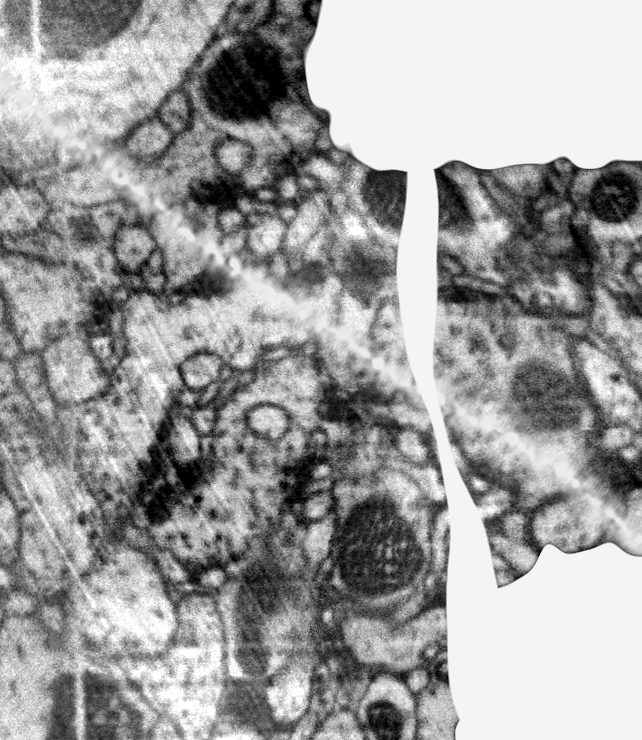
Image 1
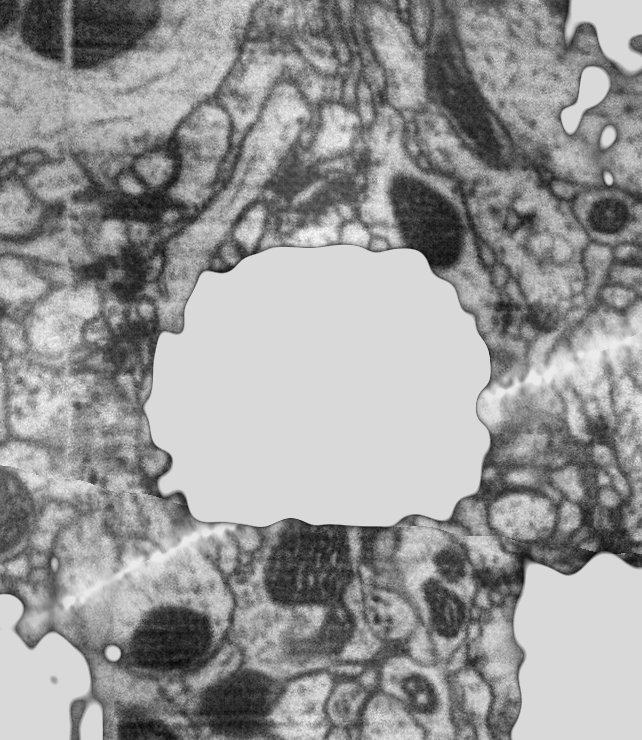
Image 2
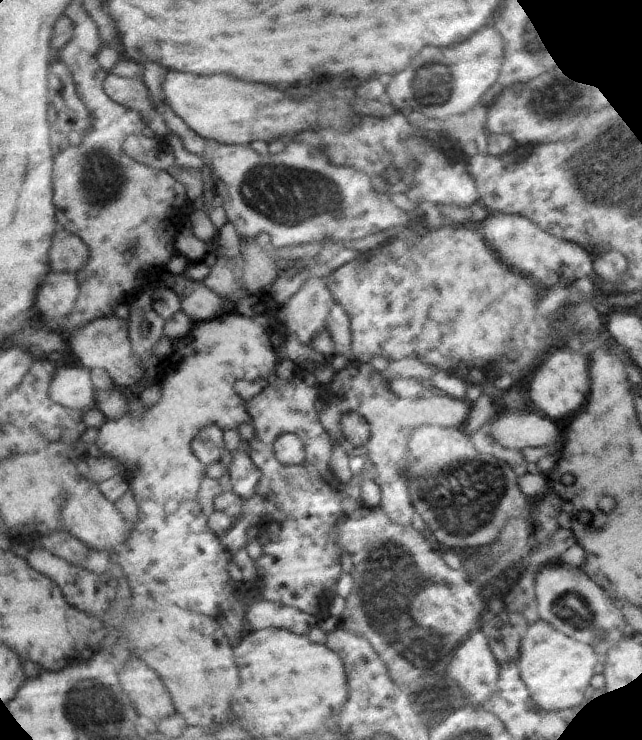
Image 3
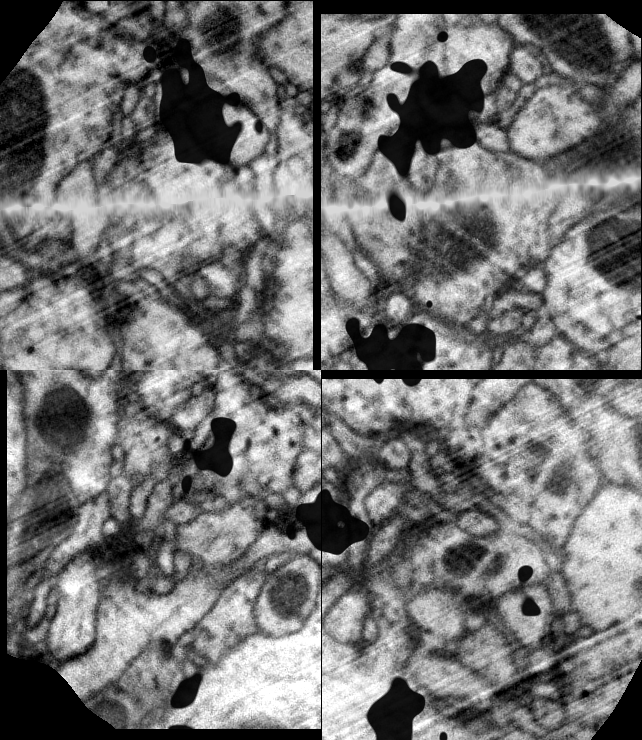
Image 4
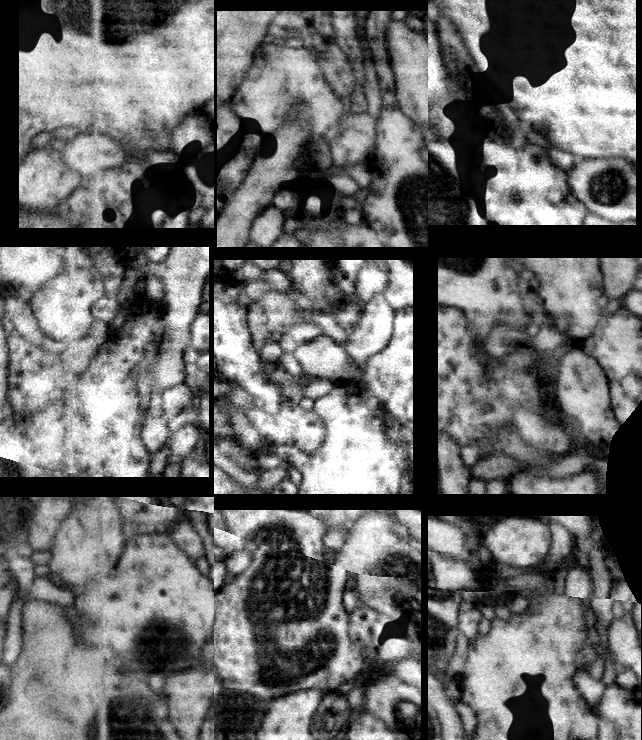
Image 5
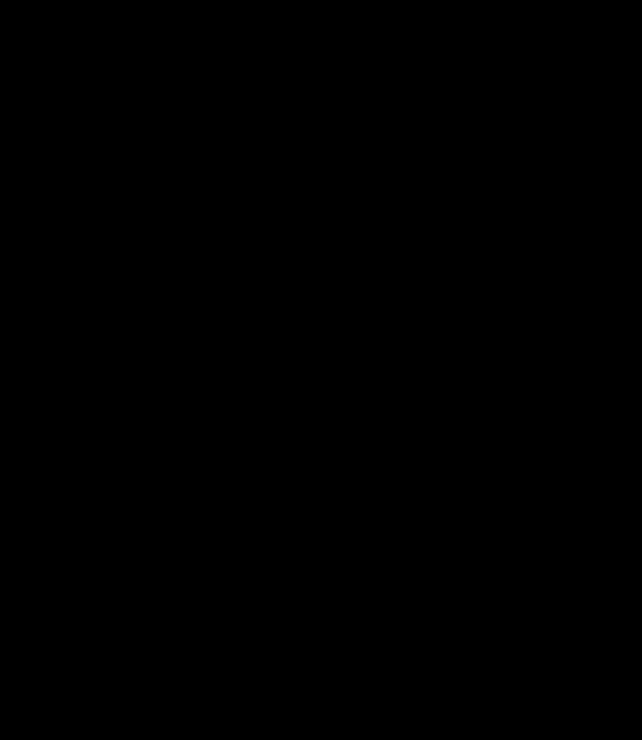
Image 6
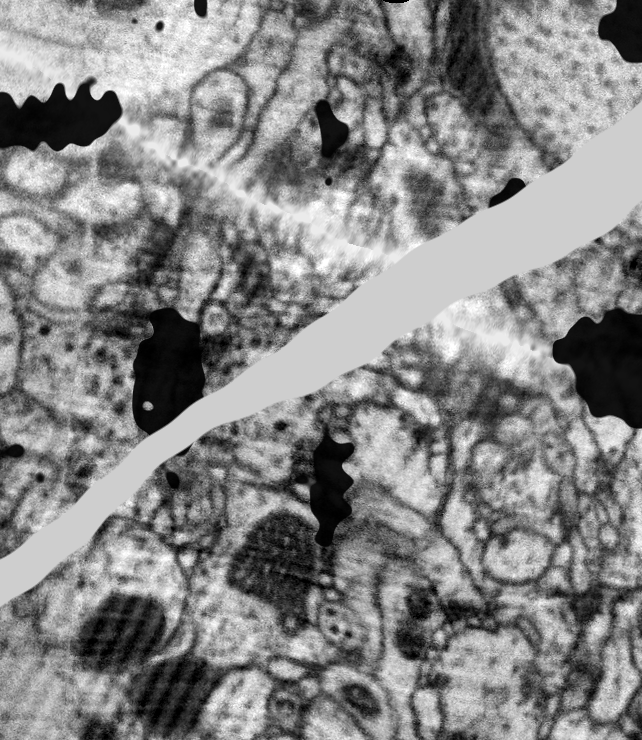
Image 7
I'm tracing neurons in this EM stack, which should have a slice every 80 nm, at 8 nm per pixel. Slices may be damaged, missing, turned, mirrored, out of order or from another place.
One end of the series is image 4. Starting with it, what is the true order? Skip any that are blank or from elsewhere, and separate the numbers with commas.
4, 7, 2, 5, 3, 1

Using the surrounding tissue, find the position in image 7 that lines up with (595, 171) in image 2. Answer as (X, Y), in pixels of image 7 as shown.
(637, 218)

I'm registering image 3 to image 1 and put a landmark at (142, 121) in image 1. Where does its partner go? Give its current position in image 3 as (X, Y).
(39, 273)

